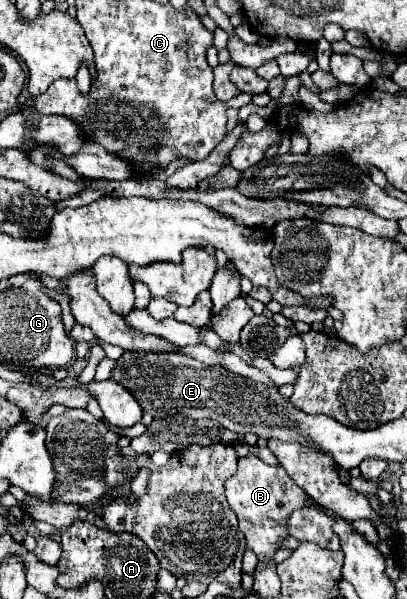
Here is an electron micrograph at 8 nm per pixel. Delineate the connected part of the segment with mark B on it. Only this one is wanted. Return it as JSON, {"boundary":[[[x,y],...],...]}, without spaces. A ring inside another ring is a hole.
{"boundary":[[[249,455],[241,459],[241,473],[225,481],[227,501],[235,509],[239,519],[239,529],[245,535],[247,545],[257,553],[259,559],[273,559],[273,553],[279,549],[279,539],[285,533],[285,517],[293,513],[293,509],[305,507],[309,497],[303,489],[281,469],[281,465],[267,465],[257,455]]]}

